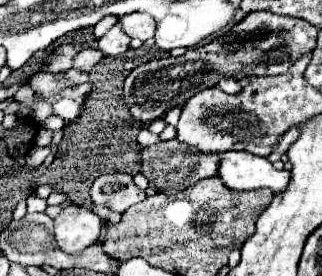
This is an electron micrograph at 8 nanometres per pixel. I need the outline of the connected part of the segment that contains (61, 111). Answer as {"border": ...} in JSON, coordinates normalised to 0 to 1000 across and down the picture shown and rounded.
{"border":[[[196,355],[196,362],[171,370],[165,399],[171,399],[171,413],[183,413],[202,435],[227,435],[227,428],[245,420],[245,377],[220,355]]]}

